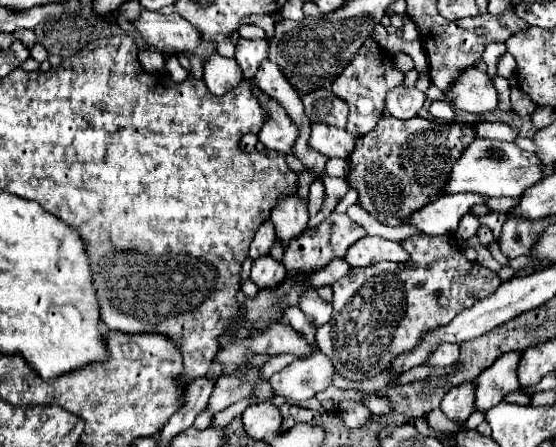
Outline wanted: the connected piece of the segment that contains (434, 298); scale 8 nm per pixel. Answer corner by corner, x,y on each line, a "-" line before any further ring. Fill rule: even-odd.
425,233
407,237
401,243
411,259
405,263
389,263
381,261
369,267
351,269
343,279
333,283
333,315
329,323
321,325
317,329
317,345
329,359
333,359
333,367
337,367
337,373
351,381
363,381
365,377
375,377
381,373
397,355
405,355
421,343
421,335
427,335
429,331
435,331
437,327
447,325
451,319
455,319
463,309
473,307
477,299
489,297
499,285
501,279
495,271
487,269
481,263
471,263
463,257
461,247
457,239
451,235
443,237
431,237

